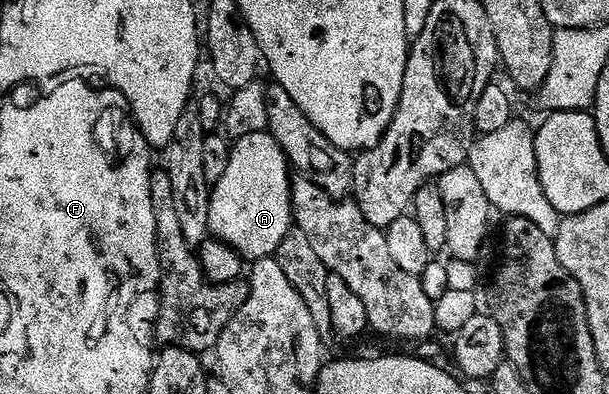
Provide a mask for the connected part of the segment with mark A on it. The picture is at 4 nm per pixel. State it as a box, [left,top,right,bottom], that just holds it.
[210,131,294,262]

